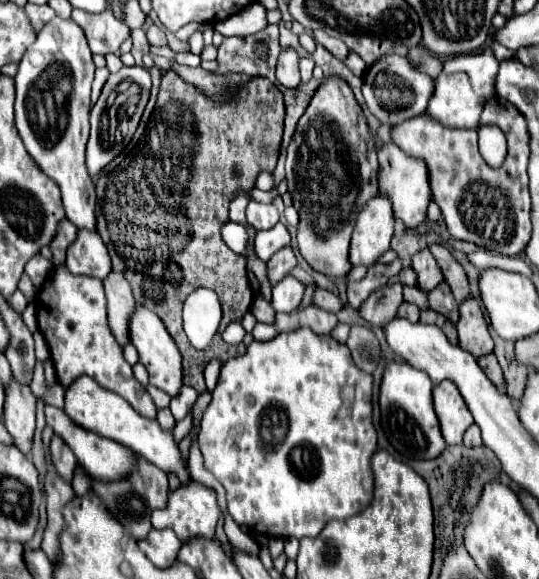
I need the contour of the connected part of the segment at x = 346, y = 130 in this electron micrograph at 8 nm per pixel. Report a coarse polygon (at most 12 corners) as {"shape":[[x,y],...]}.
{"shape":[[345,79],[321,81],[287,147],[297,243],[345,277],[379,193],[375,137]]}

